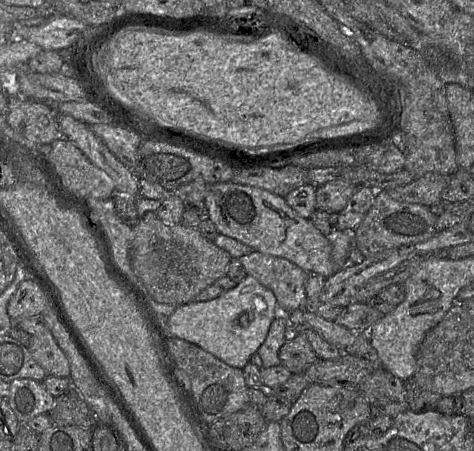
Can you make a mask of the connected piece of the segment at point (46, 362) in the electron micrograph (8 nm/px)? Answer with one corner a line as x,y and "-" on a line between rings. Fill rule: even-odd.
50,330
31,335
27,348
33,359
45,370
47,376
69,377
69,361

